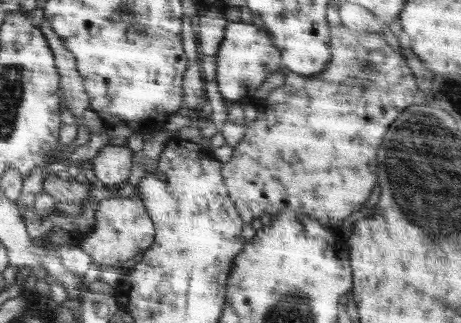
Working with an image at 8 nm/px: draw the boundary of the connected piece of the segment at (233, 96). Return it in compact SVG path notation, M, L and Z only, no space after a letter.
M228 23L216 57L216 86L227 102L249 100L268 74L283 69L281 53L274 47L272 36L253 23Z

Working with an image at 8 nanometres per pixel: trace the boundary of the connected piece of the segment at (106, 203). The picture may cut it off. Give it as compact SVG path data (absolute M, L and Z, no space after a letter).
M114 196L98 201L94 225L76 239L76 245L90 256L92 264L103 268L120 267L154 244L155 228L140 197Z

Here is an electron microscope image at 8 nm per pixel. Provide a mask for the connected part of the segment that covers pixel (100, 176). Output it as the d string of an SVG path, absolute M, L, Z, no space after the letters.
M128 144L105 146L91 160L98 186L122 188L133 174L134 152Z

